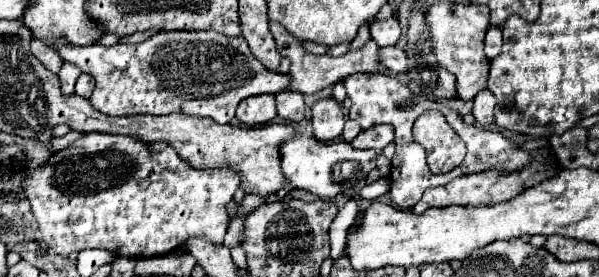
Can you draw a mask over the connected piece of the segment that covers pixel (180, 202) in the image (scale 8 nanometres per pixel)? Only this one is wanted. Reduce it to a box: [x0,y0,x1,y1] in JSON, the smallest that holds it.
[24,134,240,258]

